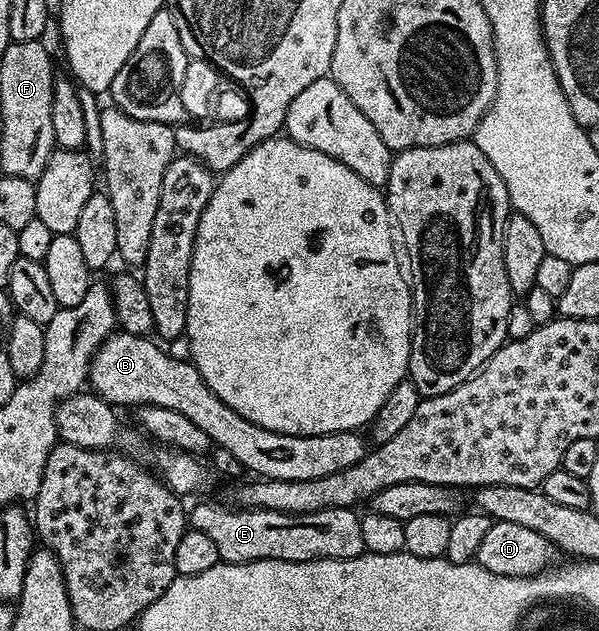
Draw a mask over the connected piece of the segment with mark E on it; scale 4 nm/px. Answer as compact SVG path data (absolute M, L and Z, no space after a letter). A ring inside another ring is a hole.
M197 504L187 512L188 527L212 538L226 564L246 564L256 560L346 560L366 551L361 516L353 508L324 508L311 514L291 514L230 507L216 508L213 504Z

